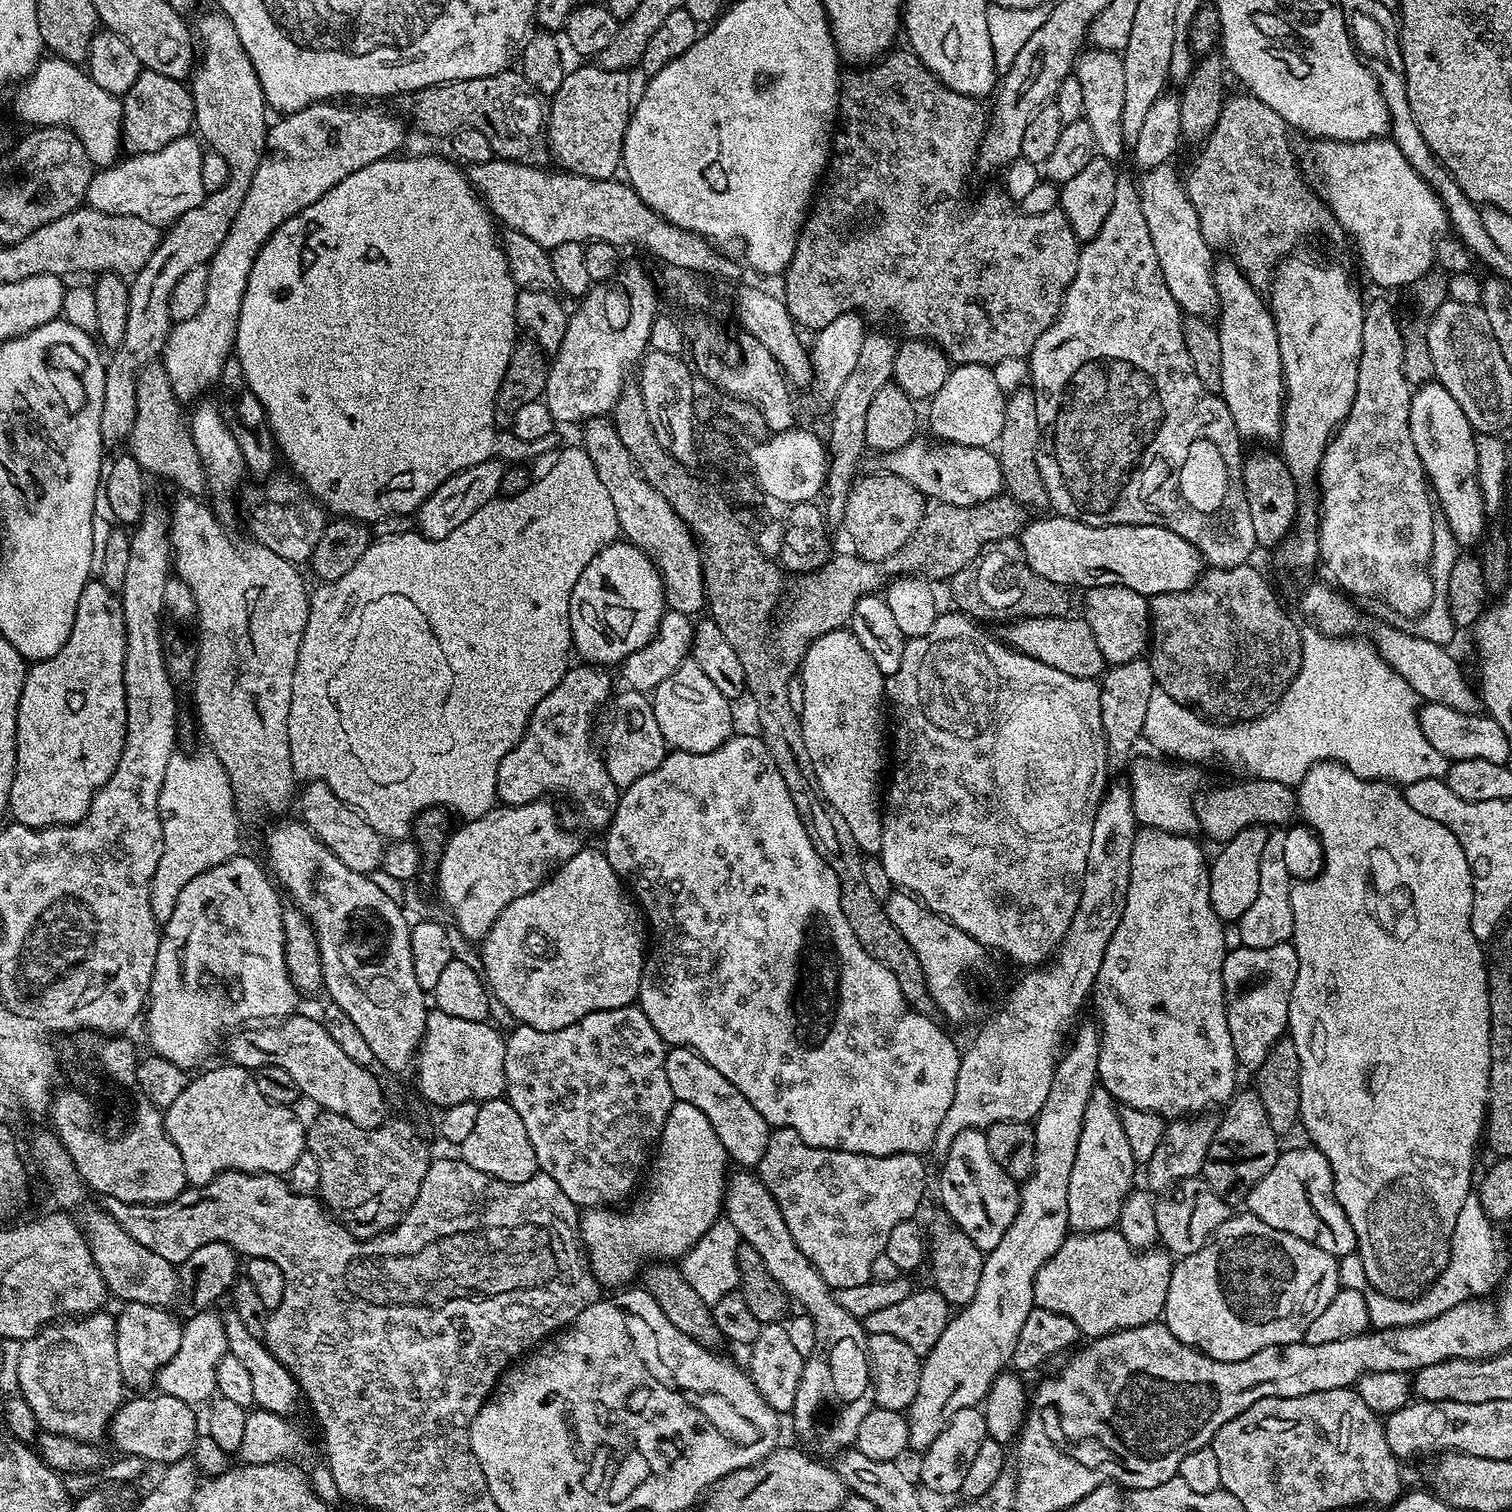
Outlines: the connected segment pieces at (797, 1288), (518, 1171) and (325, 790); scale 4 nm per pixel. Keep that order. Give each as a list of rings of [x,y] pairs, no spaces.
[[[736,1170],[731,1173],[723,1211],[734,1230],[738,1230],[741,1241],[758,1250],[771,1277],[781,1284],[795,1303],[797,1300],[804,1307],[801,1308],[803,1315],[814,1322],[816,1345],[804,1361],[798,1394],[790,1413],[797,1434],[809,1444],[809,1449],[835,1454],[851,1449],[858,1438],[862,1418],[866,1418],[874,1407],[872,1369],[868,1367],[868,1336],[863,1323],[838,1306],[835,1291],[829,1288],[822,1274],[818,1274],[810,1258],[798,1250],[798,1242],[794,1242],[786,1218],[782,1218],[774,1194],[766,1190],[755,1171]]]
[[[506,1098],[485,1100],[480,1104],[471,1133],[466,1142],[458,1145],[458,1156],[474,1166],[474,1170],[482,1170],[482,1174],[490,1174],[502,1182],[526,1182],[526,1178],[538,1171],[534,1146],[530,1146],[530,1134],[526,1134],[526,1126],[522,1118],[518,1118],[518,1110],[514,1110]]]
[[[324,780],[307,781],[299,793],[298,808],[299,804],[301,812],[299,815],[302,817],[302,822],[336,855],[338,862],[350,866],[350,870],[358,870],[365,874],[371,874],[383,865],[385,841],[376,833],[374,826],[370,826],[370,822],[348,805],[345,800],[338,798],[338,794],[334,794],[330,790],[330,786],[326,786]]]

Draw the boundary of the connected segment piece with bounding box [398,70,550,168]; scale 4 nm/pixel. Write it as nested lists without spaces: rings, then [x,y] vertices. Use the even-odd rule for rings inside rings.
[[[518,70],[426,86],[401,95],[398,103],[408,108],[407,119],[410,124],[412,119],[413,126],[428,136],[448,138],[459,128],[482,130],[482,134],[490,138],[490,146],[499,159],[535,168],[549,163],[545,101]]]

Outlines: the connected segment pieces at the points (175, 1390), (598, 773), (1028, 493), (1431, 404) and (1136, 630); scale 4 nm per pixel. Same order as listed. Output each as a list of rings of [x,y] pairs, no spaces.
[[[205,1310],[183,1321],[182,1346],[178,1346],[178,1354],[174,1354],[174,1358],[170,1358],[170,1362],[160,1368],[154,1381],[155,1387],[163,1395],[182,1398],[182,1402],[193,1406],[203,1405],[213,1399],[216,1392],[216,1367],[224,1356],[229,1355],[223,1319],[214,1313]]]
[[[591,662],[569,667],[562,682],[534,706],[523,738],[498,766],[496,799],[501,805],[525,804],[557,792],[572,799],[576,820],[582,827],[604,830],[612,823],[618,789],[608,776],[601,753],[592,749],[592,740],[584,729],[591,726],[596,708],[603,709],[614,695],[612,680],[604,672],[607,671],[603,667]]]
[[[1028,386],[1015,388],[1013,392],[1007,393],[1004,401],[1002,434],[995,442],[994,451],[1000,468],[1004,472],[1004,488],[1028,510],[1045,507],[1048,504],[1048,491],[1042,482],[1042,474],[1038,470],[1036,461],[1039,449],[1040,427],[1038,426],[1036,393]]]
[[[1438,382],[1422,383],[1410,396],[1410,438],[1414,438],[1414,450],[1418,450],[1418,458],[1424,467],[1424,474],[1431,491],[1434,493],[1435,503],[1444,511],[1446,526],[1452,532],[1457,545],[1472,544],[1485,535],[1484,507],[1486,501],[1484,493],[1477,482],[1480,459],[1476,453],[1477,433],[1473,432],[1466,414],[1462,414],[1462,406],[1454,402],[1454,394],[1446,390]]]
[[[1098,586],[1085,589],[1082,618],[1094,631],[1098,648],[1107,665],[1139,659],[1148,648],[1151,607],[1147,597],[1129,587]]]

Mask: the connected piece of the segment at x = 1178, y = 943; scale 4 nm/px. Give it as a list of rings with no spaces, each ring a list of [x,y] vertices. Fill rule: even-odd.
[[[1141,827],[1134,838],[1134,850],[1130,853],[1130,886],[1126,890],[1126,902],[1122,910],[1122,918],[1118,922],[1118,930],[1114,930],[1114,938],[1110,938],[1110,946],[1106,946],[1106,954],[1102,958],[1102,966],[1098,970],[1094,1001],[1096,1012],[1100,1015],[1098,1027],[1100,1029],[1100,1053],[1098,1054],[1099,1087],[1111,1094],[1113,1101],[1119,1102],[1126,1108],[1137,1108],[1143,1112],[1155,1112],[1157,1116],[1165,1118],[1184,1118],[1189,1114],[1208,1110],[1212,1103],[1223,1105],[1232,1099],[1237,1091],[1236,1072],[1238,1065],[1234,1054],[1234,1042],[1230,1038],[1230,1026],[1226,1018],[1224,1005],[1224,983],[1222,970],[1224,969],[1225,921],[1214,914],[1214,906],[1210,906],[1210,882],[1208,881],[1209,861],[1204,860],[1204,852],[1192,841],[1188,834],[1167,832],[1161,828]]]

